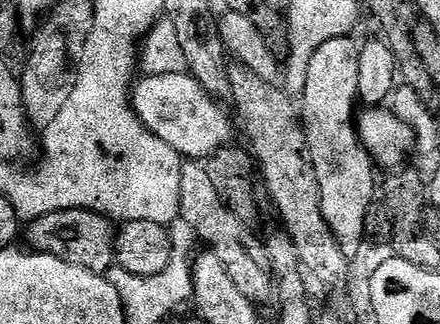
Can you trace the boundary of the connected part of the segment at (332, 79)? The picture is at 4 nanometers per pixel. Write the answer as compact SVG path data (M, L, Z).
M350 36L331 39L314 51L299 105L307 148L321 189L322 213L348 259L365 241L365 214L377 197L373 160L359 138L353 113L359 99L361 50L353 40Z

